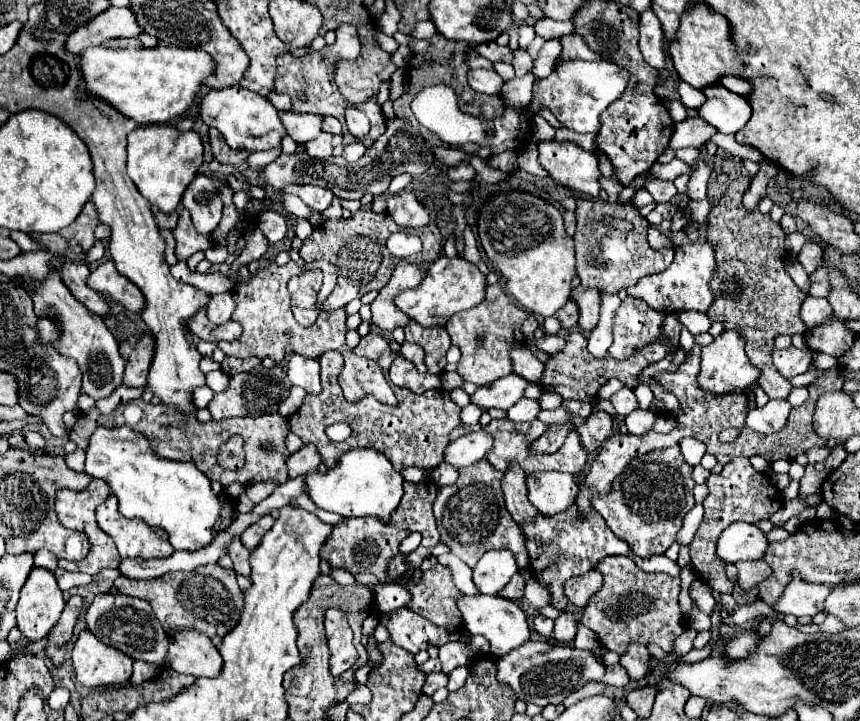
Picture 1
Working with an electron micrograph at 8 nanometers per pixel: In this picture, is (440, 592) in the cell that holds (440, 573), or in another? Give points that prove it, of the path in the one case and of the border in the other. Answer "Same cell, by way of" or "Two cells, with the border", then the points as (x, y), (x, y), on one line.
Same cell, by way of (437, 583)

